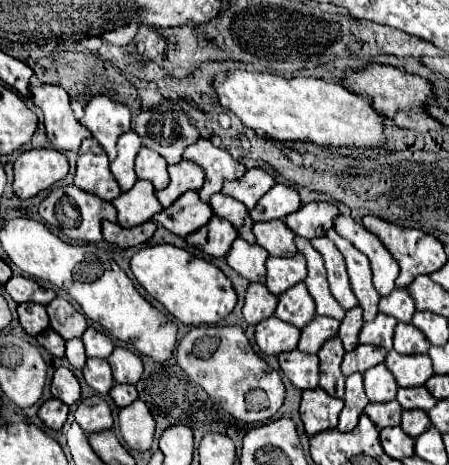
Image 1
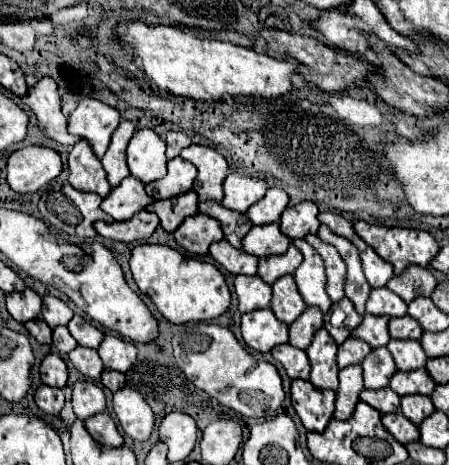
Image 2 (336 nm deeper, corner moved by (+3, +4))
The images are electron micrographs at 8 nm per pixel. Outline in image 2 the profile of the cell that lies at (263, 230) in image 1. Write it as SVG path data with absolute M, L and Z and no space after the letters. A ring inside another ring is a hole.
M278 223L252 227L242 239L242 249L256 257L280 255L288 249L288 245L290 245L290 239L280 231Z

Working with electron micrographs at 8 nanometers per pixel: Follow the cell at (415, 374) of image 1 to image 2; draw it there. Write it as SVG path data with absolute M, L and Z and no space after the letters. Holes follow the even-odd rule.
M390 339L388 349L392 351L396 367L400 371L420 369L428 361L428 357L426 357L420 341L396 341L396 339Z

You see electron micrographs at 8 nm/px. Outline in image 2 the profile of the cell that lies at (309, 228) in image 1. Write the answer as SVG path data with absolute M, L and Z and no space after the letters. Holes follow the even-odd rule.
M302 201L288 207L280 217L280 231L290 239L304 239L308 233L316 233L320 227L318 207L312 201Z

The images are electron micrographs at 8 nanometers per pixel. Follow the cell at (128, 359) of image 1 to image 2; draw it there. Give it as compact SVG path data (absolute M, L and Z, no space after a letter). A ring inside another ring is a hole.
M106 335L98 347L98 355L102 357L106 369L114 369L114 371L124 373L136 361L136 347L130 341L124 341L114 335Z

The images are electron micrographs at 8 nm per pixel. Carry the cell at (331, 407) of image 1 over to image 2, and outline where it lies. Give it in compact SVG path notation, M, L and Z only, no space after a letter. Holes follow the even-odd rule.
M292 381L292 405L308 431L322 433L334 415L336 393L330 389L318 389L310 381Z

